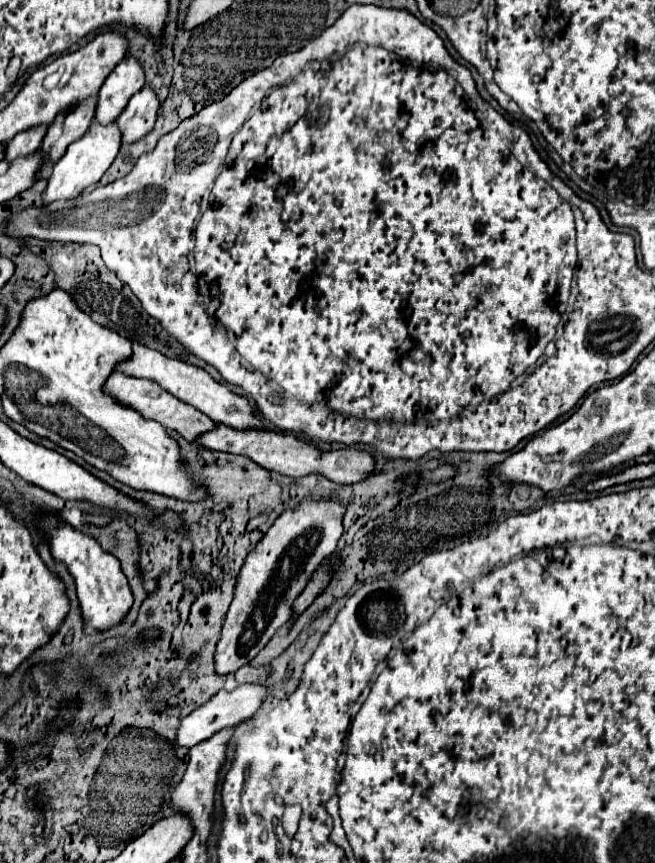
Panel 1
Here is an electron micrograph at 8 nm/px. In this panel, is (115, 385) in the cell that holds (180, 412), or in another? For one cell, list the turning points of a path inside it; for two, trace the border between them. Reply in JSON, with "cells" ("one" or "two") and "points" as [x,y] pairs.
{"cells":"one","points":[[169,421]]}

